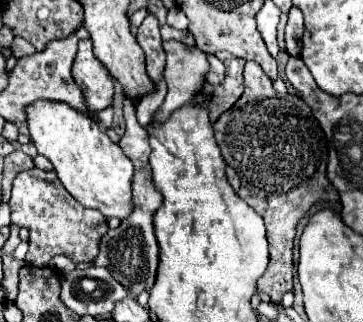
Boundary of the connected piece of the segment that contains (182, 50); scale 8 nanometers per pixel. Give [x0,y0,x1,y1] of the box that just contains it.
[155,42,209,120]

